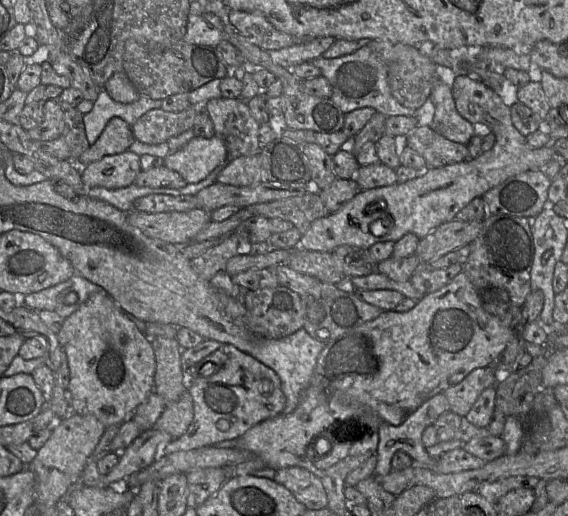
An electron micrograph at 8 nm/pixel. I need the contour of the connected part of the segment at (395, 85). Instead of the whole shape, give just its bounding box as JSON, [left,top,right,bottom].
[367,40,438,108]

